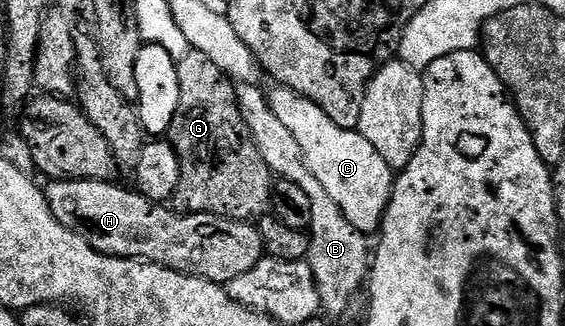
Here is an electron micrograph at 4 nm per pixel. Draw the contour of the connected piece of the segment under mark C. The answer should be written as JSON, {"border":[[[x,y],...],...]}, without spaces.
{"border":[[[273,87],[273,90],[268,90],[267,96],[271,111],[275,111],[275,115],[279,115],[279,120],[287,126],[287,131],[291,131],[291,135],[295,135],[295,139],[299,142],[299,147],[303,147],[303,159],[307,159],[307,167],[311,167],[311,175],[315,175],[315,179],[319,179],[319,183],[323,183],[323,188],[327,190],[327,195],[331,195],[331,199],[335,199],[335,204],[339,207],[339,211],[343,211],[347,223],[351,223],[351,227],[355,227],[366,235],[376,234],[381,228],[381,220],[385,218],[385,212],[393,194],[393,182],[395,180],[395,171],[390,165],[383,163],[383,155],[379,155],[379,151],[375,151],[375,147],[371,147],[371,143],[367,143],[367,139],[363,139],[363,135],[357,129],[339,127],[314,101],[306,97],[299,97],[293,89]]]}

